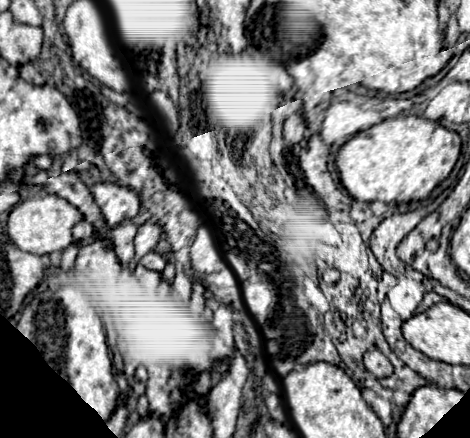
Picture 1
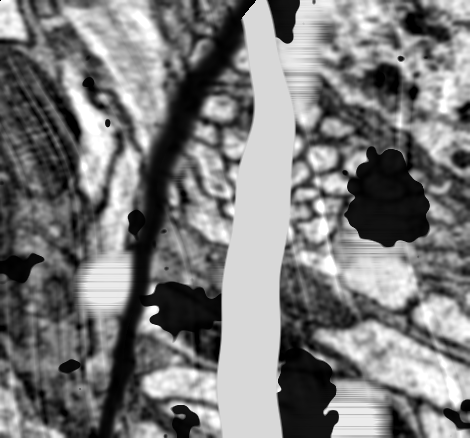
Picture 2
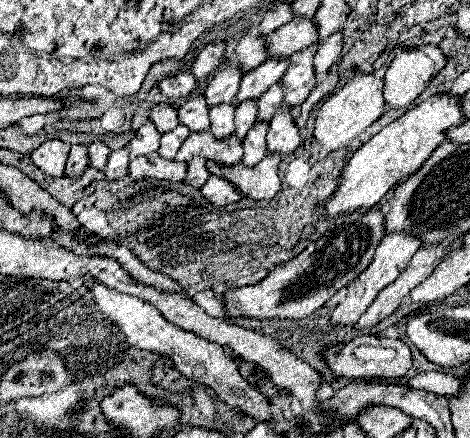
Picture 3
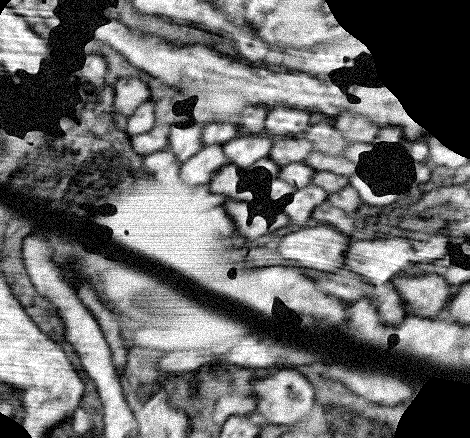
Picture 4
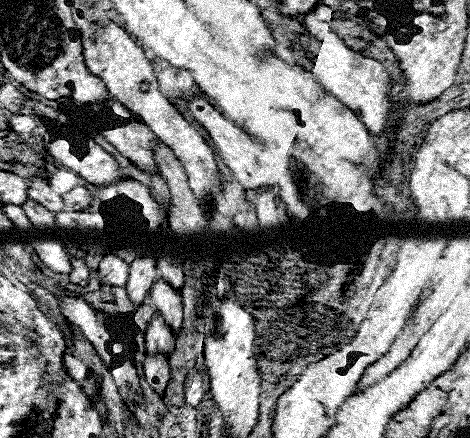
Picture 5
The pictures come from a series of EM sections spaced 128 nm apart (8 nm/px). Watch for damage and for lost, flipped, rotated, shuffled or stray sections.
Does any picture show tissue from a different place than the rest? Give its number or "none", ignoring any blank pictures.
1

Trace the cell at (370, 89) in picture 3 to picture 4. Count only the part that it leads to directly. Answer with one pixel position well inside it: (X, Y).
(320, 248)

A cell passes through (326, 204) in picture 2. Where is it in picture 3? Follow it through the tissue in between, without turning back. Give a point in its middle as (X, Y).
(267, 105)

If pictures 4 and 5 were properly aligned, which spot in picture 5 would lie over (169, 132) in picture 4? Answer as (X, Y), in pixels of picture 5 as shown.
(159, 306)

